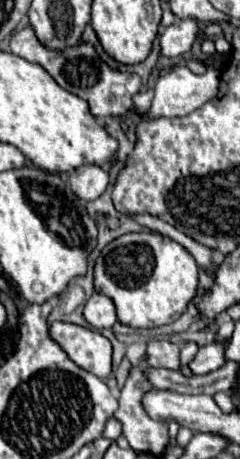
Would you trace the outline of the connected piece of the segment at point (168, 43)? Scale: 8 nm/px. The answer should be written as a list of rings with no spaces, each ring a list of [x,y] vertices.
[[[176,18],[172,26],[168,26],[162,34],[160,34],[160,54],[164,58],[178,58],[182,54],[186,54],[198,34],[198,22],[188,18],[188,20],[180,20]]]

